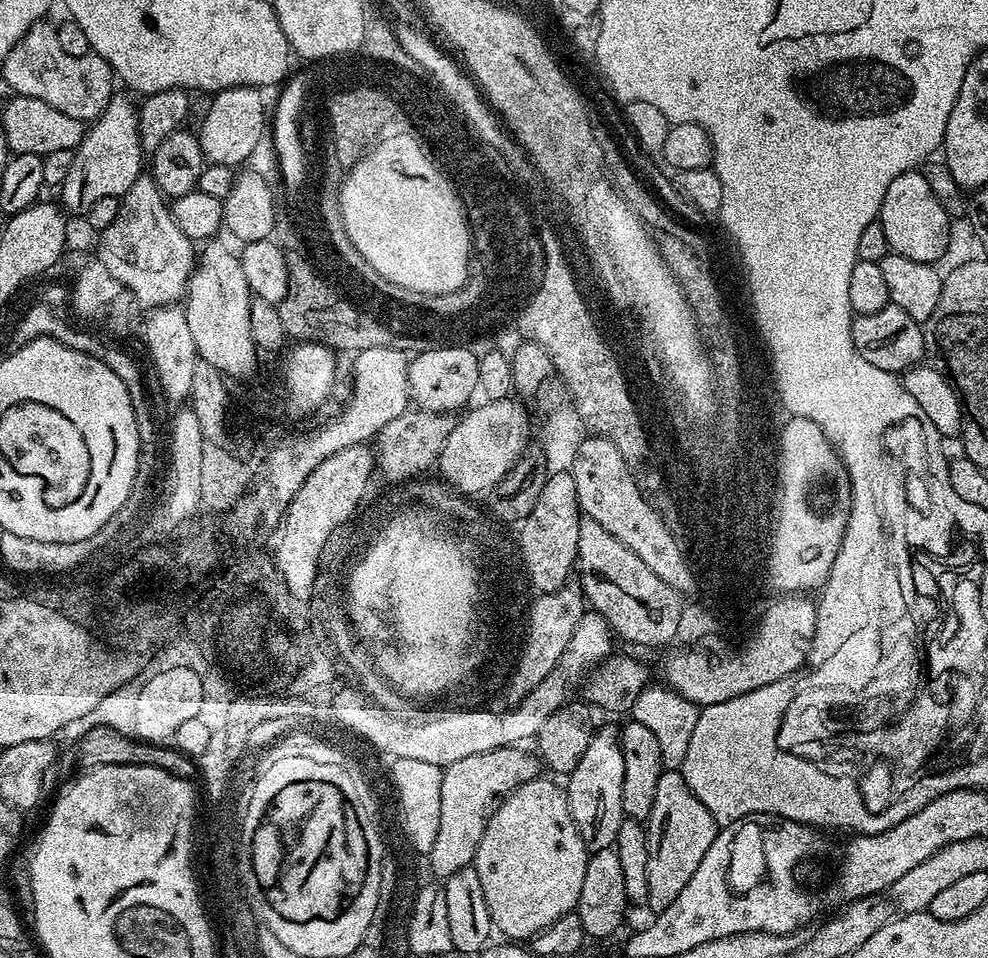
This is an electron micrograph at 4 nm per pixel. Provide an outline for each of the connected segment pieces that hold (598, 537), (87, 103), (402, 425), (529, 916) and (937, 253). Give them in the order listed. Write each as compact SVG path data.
M584 518L578 529L578 554L576 555L578 583L591 611L598 613L608 623L617 637L656 648L659 644L675 641L679 634L682 611L681 593L675 592L634 550L622 546L614 534L602 530L598 522Z
M48 22L36 24L10 50L6 62L2 66L4 80L17 96L39 98L56 112L70 114L70 118L78 118L85 122L95 121L102 110L111 102L114 89L114 73L108 63L100 56L71 56L65 54L58 43L55 27Z
M409 410L386 422L386 426L382 426L374 438L374 456L378 461L379 475L381 472L386 479L398 480L396 482L423 477L423 472L439 461L442 446L446 446L446 438L450 438L450 430L454 430L456 421L457 417L447 412Z
M537 778L526 782L522 786L518 786L498 806L498 810L490 818L490 822L486 826L486 830L482 834L482 842L478 842L476 847L476 858L474 867L478 874L478 882L482 882L482 894L486 894L486 906L490 910L490 918L492 919L492 927L497 933L500 932L501 937L507 938L512 942L528 942L532 937L537 936L542 930L546 930L546 926L550 926L554 922L558 922L558 918L562 918L568 912L573 911L578 902L578 898L582 894L582 878L586 878L586 866L588 865L589 850L582 842L580 831L574 826L574 818L568 809L568 798L563 787L560 788L552 780L544 780L545 778Z
M904 170L893 176L890 190L884 191L878 222L886 230L886 242L892 252L902 254L913 262L936 264L946 254L950 217L942 202L930 190L927 175L920 170Z

